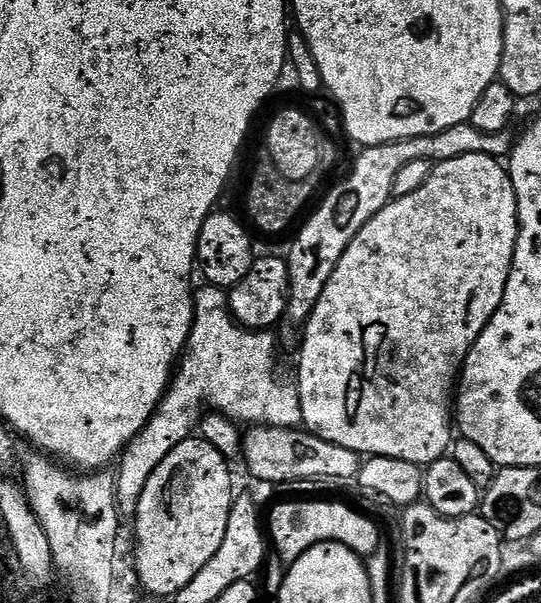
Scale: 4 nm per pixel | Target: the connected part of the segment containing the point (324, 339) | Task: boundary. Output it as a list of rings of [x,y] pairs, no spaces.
[[[469,153],[453,161],[434,164],[429,181],[425,181],[425,185],[421,185],[417,193],[409,193],[409,197],[392,199],[381,209],[381,213],[374,215],[365,224],[361,233],[357,233],[357,237],[353,237],[341,261],[337,261],[337,269],[333,269],[333,277],[329,277],[325,285],[325,293],[321,293],[313,313],[307,318],[301,331],[303,344],[299,347],[297,386],[304,428],[314,431],[317,437],[333,445],[353,449],[360,457],[372,455],[397,457],[401,461],[426,465],[448,454],[453,443],[453,392],[456,390],[457,380],[467,354],[477,341],[477,337],[481,337],[485,325],[489,325],[493,313],[497,313],[505,297],[505,285],[509,281],[513,253],[519,236],[519,210],[513,181],[508,168],[504,164],[502,167],[499,163],[502,162],[494,155]]]

